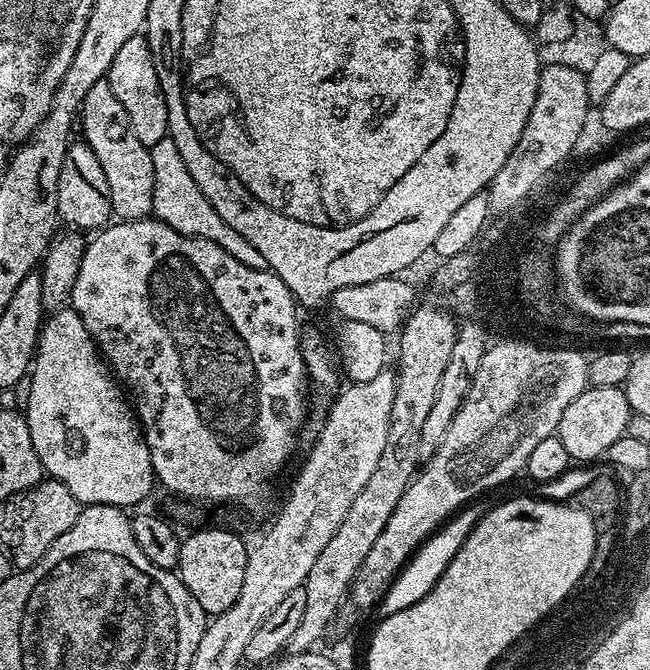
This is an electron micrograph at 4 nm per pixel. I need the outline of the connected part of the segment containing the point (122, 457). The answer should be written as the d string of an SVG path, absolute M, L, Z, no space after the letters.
M72 307L55 309L41 323L40 339L36 342L36 355L27 384L26 419L30 426L30 438L40 465L51 479L62 482L84 506L109 504L128 510L131 504L147 498L152 484L154 488L154 473L139 419L125 389L100 355L90 330L86 330L86 322L82 322Z

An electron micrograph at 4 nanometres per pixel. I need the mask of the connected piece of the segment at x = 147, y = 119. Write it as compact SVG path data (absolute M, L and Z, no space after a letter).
M143 35L129 38L122 50L118 50L106 79L110 90L114 90L114 98L122 102L122 110L126 110L126 118L130 118L130 130L134 130L134 135L138 142L142 142L142 146L150 149L156 142L168 136L166 102L160 89L158 70L154 66L150 46Z

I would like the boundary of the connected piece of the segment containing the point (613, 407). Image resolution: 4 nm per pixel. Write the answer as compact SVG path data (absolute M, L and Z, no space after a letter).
M623 387L611 388L585 388L570 406L562 414L562 422L558 429L558 435L562 446L566 446L566 454L570 454L576 462L596 462L596 459L603 457L609 450L610 445L618 442L628 431L628 419L633 419L632 407Z

